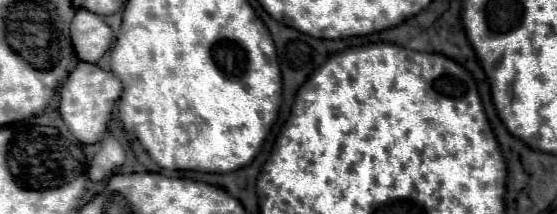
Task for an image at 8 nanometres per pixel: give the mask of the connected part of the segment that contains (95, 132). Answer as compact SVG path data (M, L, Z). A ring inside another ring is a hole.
M81 61L71 71L67 81L63 83L59 95L61 95L59 113L61 113L61 119L65 121L67 129L73 133L73 137L79 143L91 145L91 143L101 141L107 133L107 123L111 119L113 105L121 95L121 81L111 71L103 71L99 65Z

